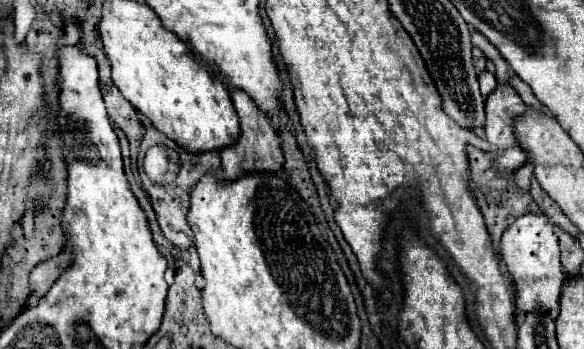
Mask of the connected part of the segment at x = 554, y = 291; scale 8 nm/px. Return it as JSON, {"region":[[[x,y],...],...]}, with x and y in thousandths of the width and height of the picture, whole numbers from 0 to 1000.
{"region":[[[904,605],[887,622],[860,673],[856,725],[860,742],[884,805],[884,880],[901,897],[918,880],[935,880],[938,891],[952,891],[959,874],[959,834],[969,805],[969,788],[959,759],[959,713],[949,633],[928,605]]]}

